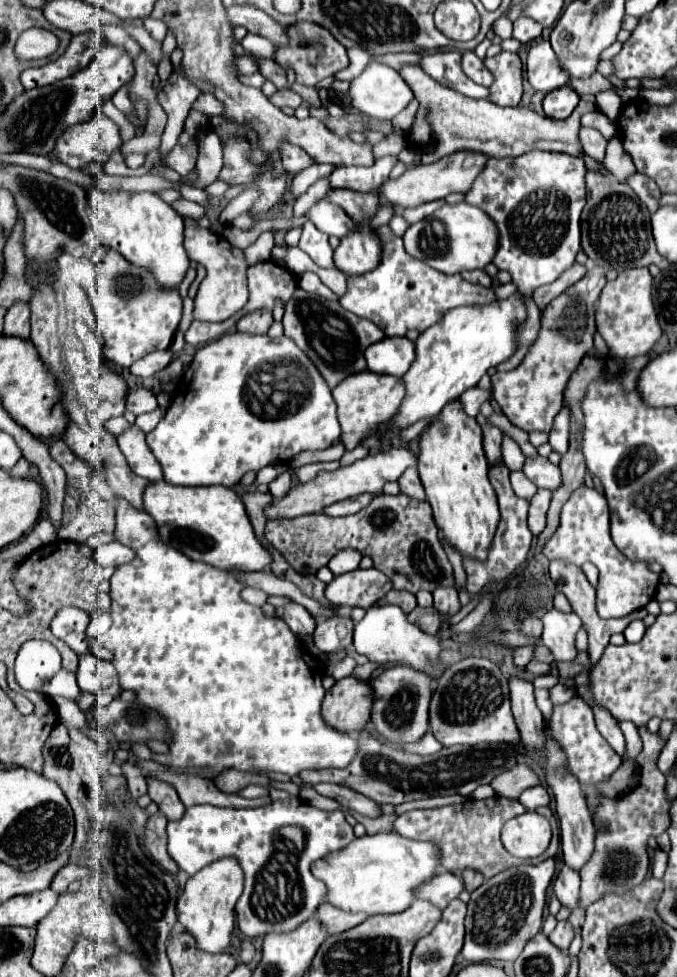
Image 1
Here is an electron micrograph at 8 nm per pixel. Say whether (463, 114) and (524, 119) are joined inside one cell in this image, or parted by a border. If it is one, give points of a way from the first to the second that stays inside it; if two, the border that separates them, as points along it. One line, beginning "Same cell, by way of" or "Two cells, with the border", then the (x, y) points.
Same cell, by way of (464, 119)

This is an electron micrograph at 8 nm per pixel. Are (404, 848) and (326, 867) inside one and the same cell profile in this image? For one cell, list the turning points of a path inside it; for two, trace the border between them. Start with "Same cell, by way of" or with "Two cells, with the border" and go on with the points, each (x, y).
Same cell, by way of (365, 860)

